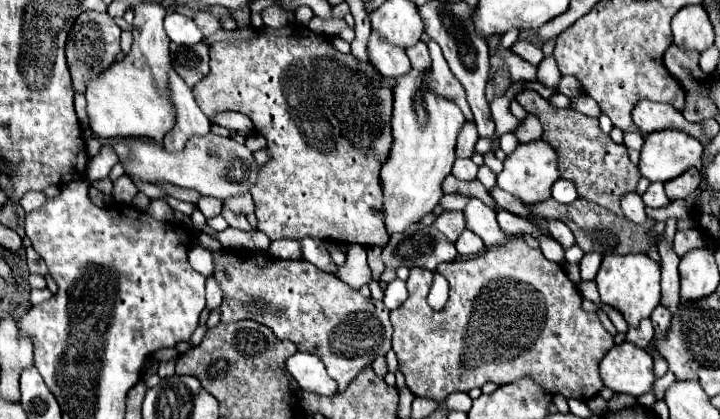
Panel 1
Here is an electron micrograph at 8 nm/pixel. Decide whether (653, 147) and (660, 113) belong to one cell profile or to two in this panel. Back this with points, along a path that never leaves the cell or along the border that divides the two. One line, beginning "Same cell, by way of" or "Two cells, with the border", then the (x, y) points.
Two cells, with the border (644, 137), (649, 137), (650, 134), (659, 133), (662, 130), (677, 130), (689, 134), (694, 138), (697, 138), (705, 147)

